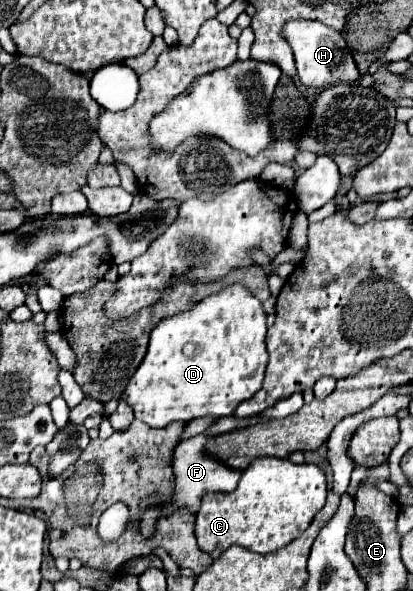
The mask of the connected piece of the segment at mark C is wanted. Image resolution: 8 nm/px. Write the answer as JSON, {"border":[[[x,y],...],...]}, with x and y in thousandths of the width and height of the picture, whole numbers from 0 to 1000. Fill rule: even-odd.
{"border":[[[627,773],[593,797],[564,834],[501,834],[472,882],[482,929],[525,946],[559,922],[584,922],[622,936],[690,926],[724,909],[763,868],[787,854],[787,800],[758,783],[714,787],[700,777]]]}

